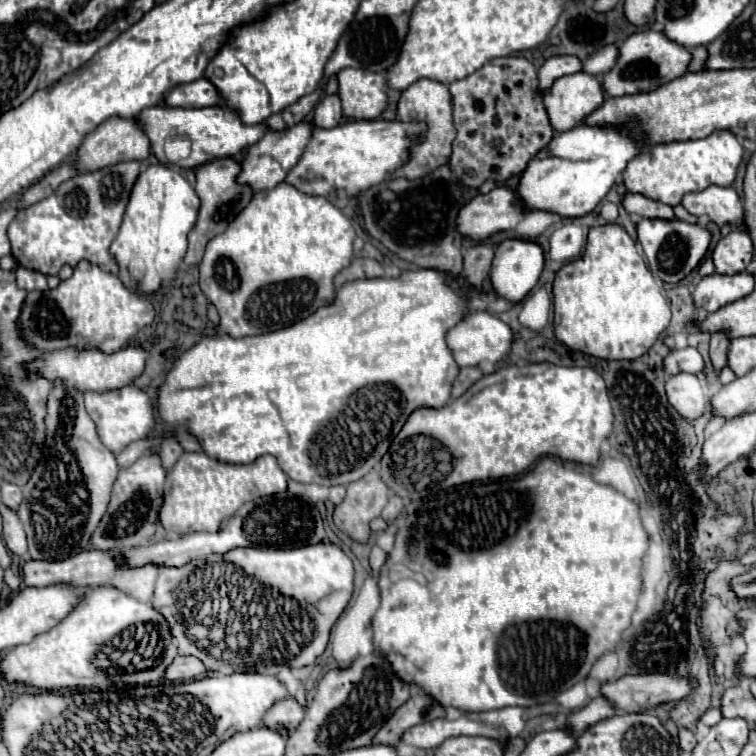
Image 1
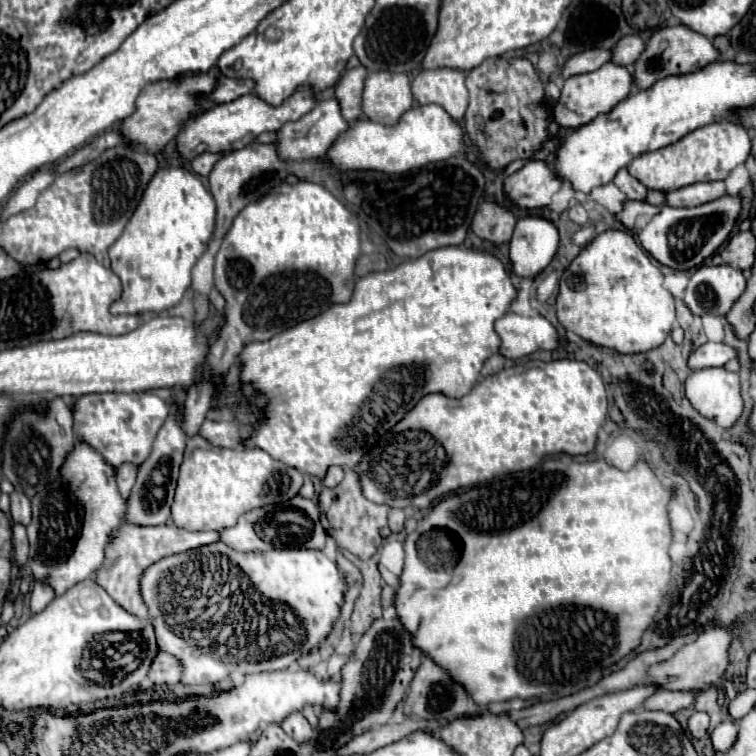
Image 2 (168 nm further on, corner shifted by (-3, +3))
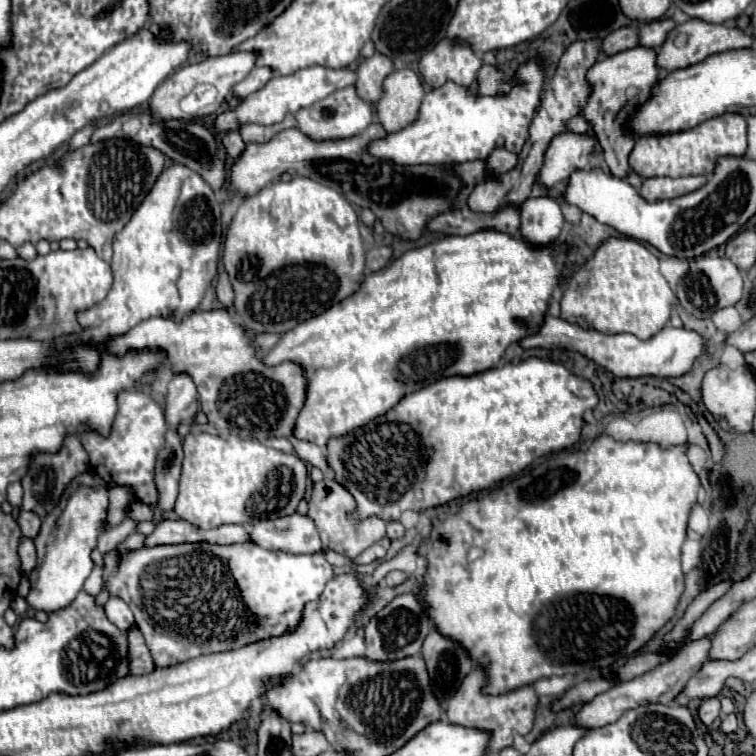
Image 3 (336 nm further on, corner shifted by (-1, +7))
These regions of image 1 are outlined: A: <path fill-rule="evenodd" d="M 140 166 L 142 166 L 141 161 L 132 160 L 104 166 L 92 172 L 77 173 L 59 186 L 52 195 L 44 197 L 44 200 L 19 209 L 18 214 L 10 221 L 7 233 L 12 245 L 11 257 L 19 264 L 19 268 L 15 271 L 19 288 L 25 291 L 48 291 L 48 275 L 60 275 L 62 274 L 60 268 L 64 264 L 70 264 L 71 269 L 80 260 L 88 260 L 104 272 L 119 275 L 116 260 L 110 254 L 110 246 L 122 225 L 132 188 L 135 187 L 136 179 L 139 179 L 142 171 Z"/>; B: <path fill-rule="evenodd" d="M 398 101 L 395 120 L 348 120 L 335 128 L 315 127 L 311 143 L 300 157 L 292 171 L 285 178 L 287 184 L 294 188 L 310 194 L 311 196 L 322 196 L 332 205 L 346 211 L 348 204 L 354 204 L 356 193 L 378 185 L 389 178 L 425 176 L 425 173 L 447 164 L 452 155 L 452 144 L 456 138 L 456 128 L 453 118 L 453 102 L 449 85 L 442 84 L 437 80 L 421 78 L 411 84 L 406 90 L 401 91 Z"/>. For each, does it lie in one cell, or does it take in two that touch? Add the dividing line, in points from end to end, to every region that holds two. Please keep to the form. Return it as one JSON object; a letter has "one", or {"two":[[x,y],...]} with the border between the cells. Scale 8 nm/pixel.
{"A":{"two":[[19,266],[39,271],[46,276]]},"B":{"two":[[396,119],[422,120],[426,130],[410,150],[410,158],[392,177]]}}

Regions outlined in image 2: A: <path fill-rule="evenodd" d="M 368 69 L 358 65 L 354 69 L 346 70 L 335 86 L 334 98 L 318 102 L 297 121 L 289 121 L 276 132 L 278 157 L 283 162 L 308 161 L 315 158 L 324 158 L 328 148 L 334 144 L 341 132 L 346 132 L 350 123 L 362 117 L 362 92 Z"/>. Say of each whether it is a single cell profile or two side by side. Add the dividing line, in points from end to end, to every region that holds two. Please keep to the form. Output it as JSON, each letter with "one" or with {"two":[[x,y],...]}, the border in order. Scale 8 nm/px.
{"A":{"two":[[333,98],[339,105],[341,115],[349,123]]}}

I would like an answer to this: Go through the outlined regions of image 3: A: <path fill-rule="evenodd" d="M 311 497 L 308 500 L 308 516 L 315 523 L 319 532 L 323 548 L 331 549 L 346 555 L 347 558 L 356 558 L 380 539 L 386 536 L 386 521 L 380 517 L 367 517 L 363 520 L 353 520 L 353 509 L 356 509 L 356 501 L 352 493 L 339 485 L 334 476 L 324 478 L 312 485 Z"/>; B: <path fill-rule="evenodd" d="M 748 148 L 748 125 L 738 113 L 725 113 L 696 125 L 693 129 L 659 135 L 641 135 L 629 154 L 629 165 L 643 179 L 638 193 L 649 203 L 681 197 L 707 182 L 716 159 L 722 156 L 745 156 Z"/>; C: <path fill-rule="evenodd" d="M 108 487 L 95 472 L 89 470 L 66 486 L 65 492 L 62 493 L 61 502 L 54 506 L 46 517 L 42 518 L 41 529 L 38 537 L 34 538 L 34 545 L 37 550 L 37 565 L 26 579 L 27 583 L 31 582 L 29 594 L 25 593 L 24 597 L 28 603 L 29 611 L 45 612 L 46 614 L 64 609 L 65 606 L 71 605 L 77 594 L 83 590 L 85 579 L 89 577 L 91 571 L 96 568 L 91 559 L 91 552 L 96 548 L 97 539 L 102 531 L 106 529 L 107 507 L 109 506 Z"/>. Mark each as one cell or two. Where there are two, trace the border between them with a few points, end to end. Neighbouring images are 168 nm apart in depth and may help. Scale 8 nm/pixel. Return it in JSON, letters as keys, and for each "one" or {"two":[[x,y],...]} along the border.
{"A":"one","B":{"two":[[706,177],[704,175],[650,176],[643,179]]},"C":"one"}

